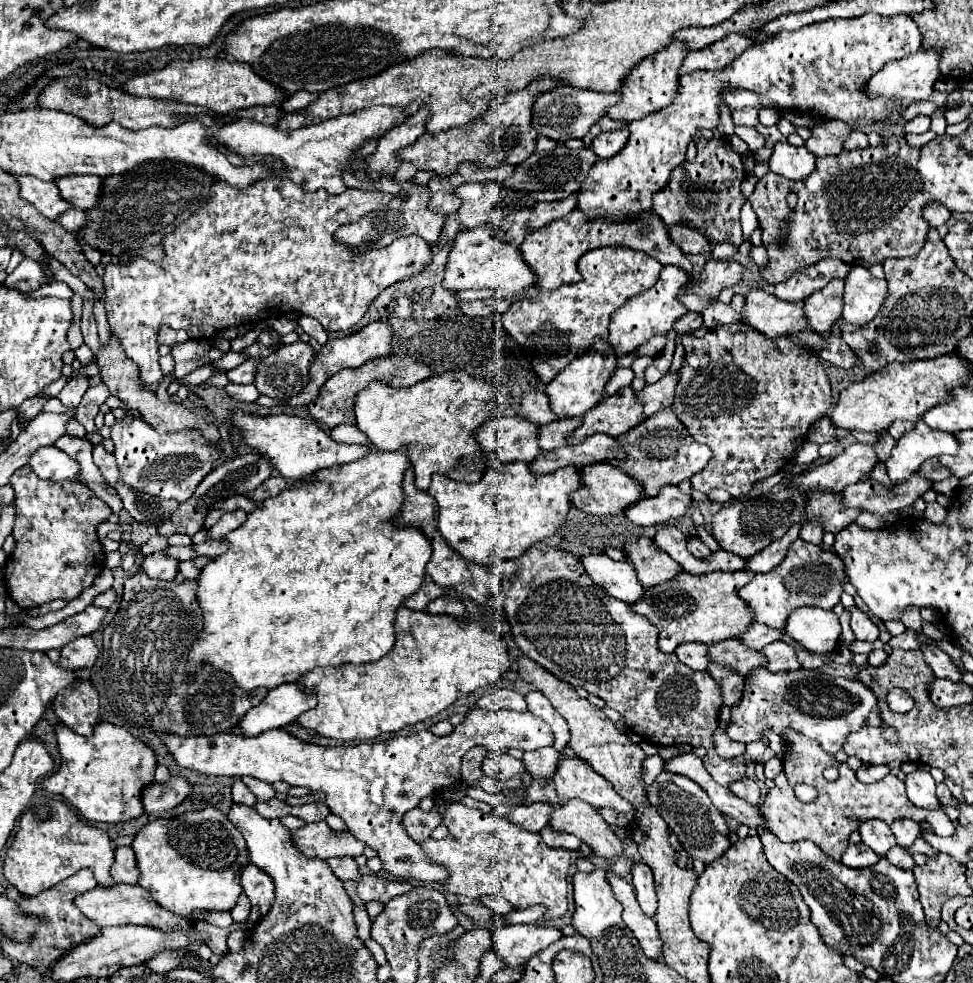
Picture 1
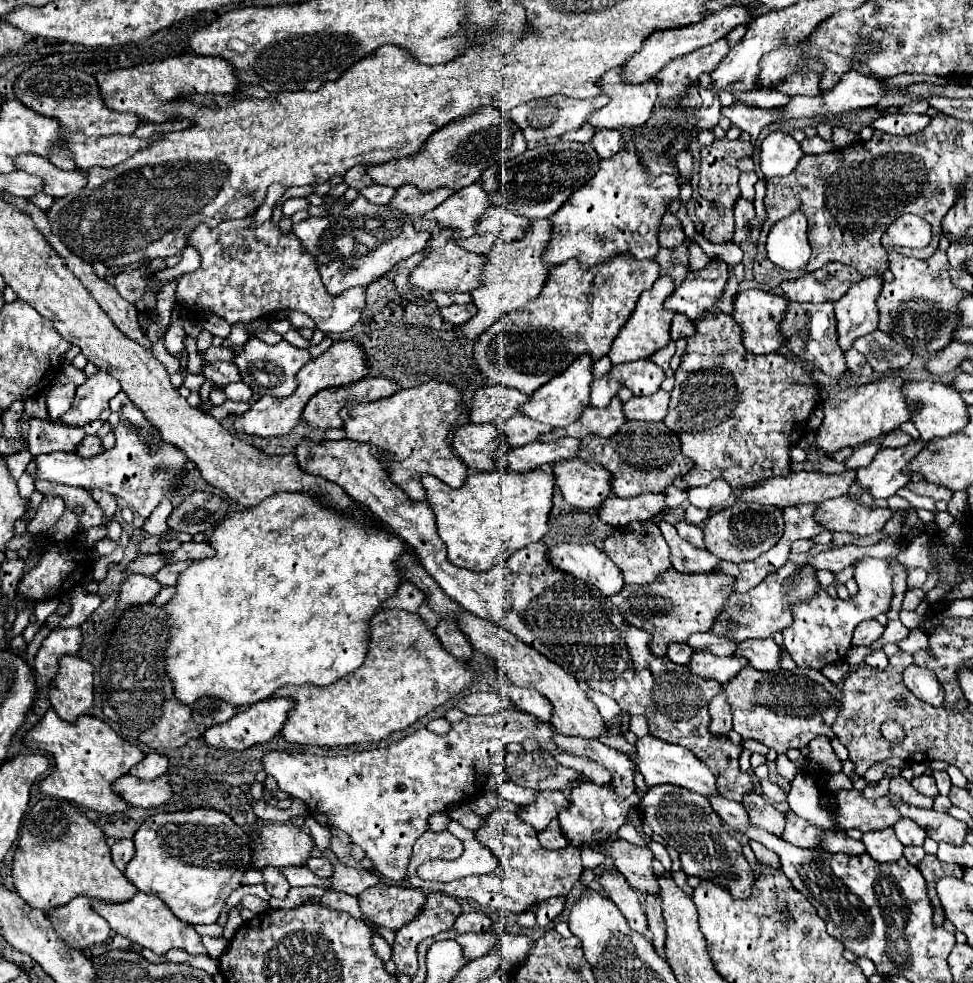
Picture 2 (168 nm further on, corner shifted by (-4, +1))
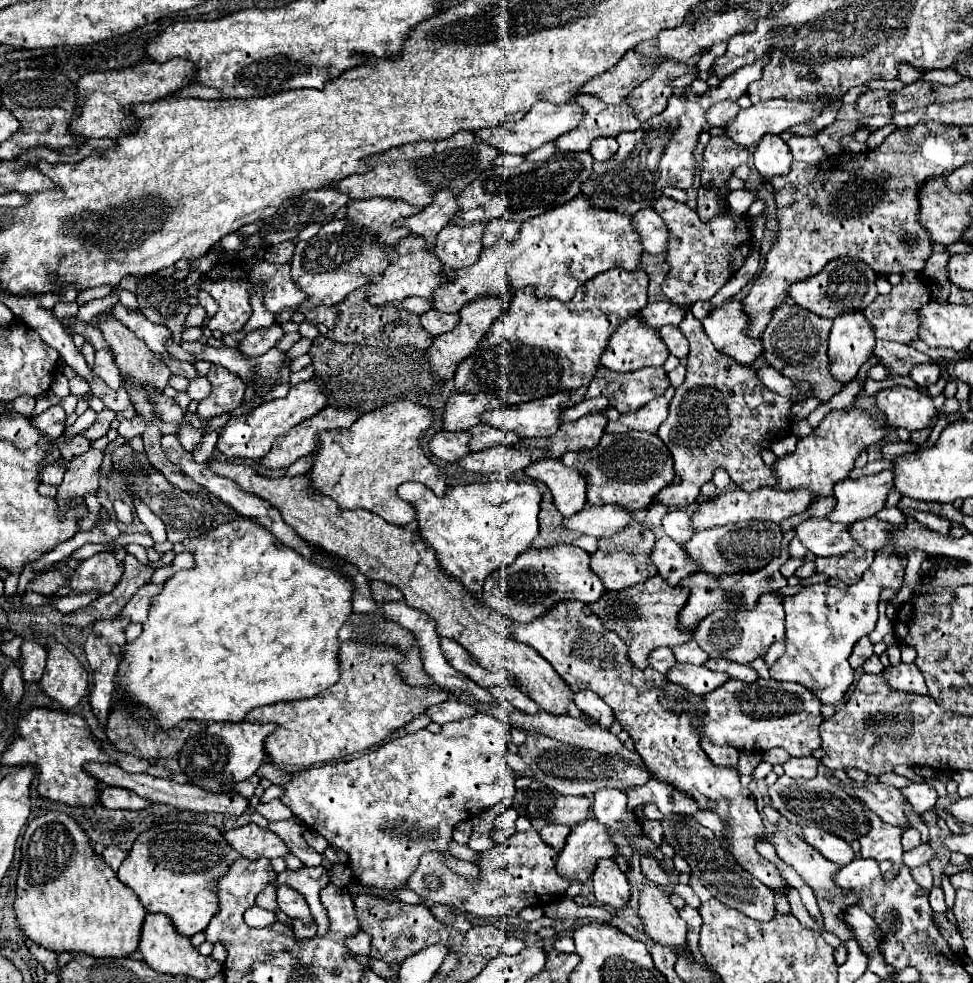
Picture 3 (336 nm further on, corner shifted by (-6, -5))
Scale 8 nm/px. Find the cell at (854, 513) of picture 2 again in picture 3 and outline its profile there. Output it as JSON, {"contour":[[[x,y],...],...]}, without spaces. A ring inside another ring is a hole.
{"contour":[[[811,517],[797,525],[797,537],[817,557],[841,555],[857,547],[847,527],[849,527],[847,523],[831,523],[829,519]]]}

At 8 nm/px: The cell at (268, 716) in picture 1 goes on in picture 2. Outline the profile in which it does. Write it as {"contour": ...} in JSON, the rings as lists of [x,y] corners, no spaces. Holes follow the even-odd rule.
{"contour":[[[283,697],[279,699],[265,699],[259,701],[257,705],[249,705],[249,709],[239,711],[237,715],[233,715],[227,723],[221,725],[213,725],[211,729],[207,729],[203,733],[203,741],[209,749],[233,749],[233,751],[243,751],[249,749],[253,745],[265,745],[267,741],[271,741],[279,731],[281,725],[285,723],[289,705],[293,705],[293,701],[285,701]]]}

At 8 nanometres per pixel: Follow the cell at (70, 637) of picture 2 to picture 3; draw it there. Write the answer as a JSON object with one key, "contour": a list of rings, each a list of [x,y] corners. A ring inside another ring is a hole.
{"contour":[[[25,641],[21,647],[23,659],[23,679],[27,683],[37,683],[43,677],[47,665],[47,649],[35,641]]]}

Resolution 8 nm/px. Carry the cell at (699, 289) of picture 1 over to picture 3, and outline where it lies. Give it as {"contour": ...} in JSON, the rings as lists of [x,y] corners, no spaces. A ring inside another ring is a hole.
{"contour":[[[657,301],[649,303],[639,315],[645,319],[645,323],[653,329],[659,329],[663,325],[679,325],[683,321],[683,315],[691,309],[691,305],[675,305],[671,301]]]}

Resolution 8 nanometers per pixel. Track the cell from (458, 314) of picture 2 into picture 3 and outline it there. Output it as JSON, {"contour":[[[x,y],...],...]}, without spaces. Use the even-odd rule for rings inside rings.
{"contour":[[[427,311],[421,315],[421,325],[431,335],[441,335],[451,331],[455,325],[459,325],[459,313],[441,313],[441,311]]]}

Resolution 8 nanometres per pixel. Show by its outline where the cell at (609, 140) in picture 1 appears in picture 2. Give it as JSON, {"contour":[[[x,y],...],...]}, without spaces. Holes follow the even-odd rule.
{"contour":[[[611,129],[595,131],[591,143],[593,143],[593,149],[597,151],[597,155],[601,159],[609,159],[609,157],[613,157],[615,153],[621,151],[621,135],[619,135],[619,131],[611,131]]]}

